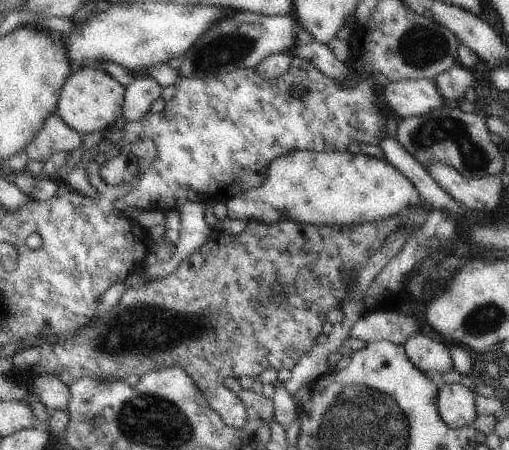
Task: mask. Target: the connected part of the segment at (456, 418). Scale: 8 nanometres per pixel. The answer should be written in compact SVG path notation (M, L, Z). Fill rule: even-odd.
M446 383L438 392L438 411L452 429L469 427L476 416L476 394L461 383Z

